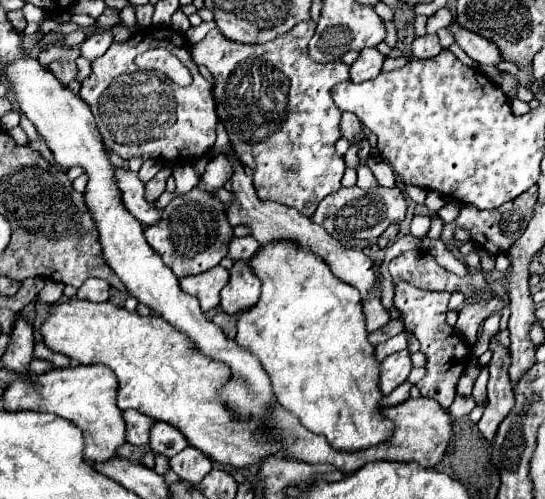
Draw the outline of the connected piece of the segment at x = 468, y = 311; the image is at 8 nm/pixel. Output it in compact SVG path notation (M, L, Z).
M494 296L492 299L469 304L462 309L458 314L458 319L455 324L455 330L469 344L473 345L477 340L477 331L479 325L489 317L490 314L500 313L502 315L502 328L505 330L508 327L510 318L510 307L503 300Z

